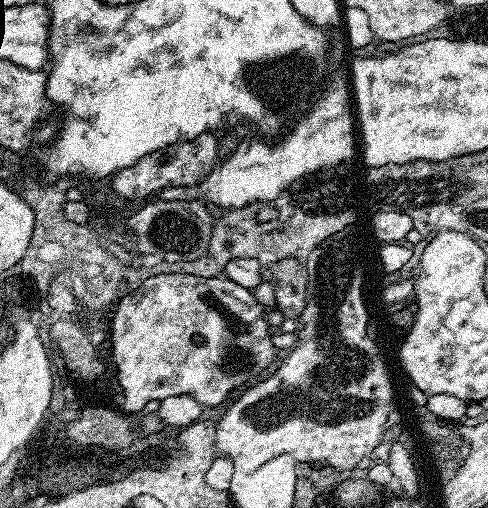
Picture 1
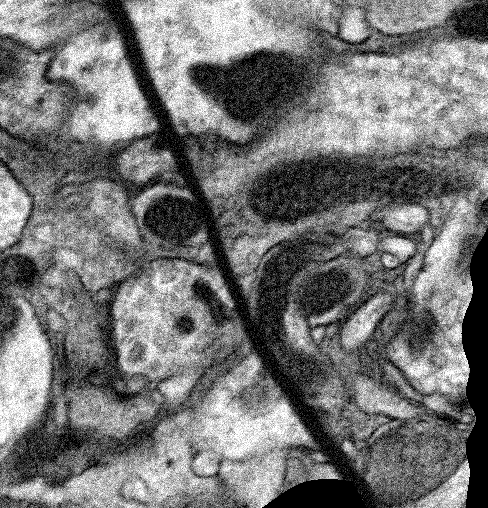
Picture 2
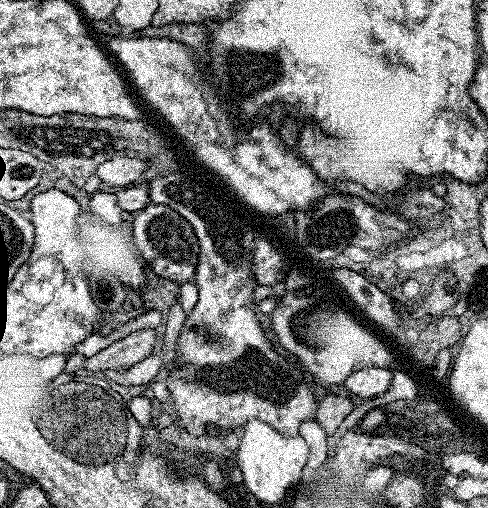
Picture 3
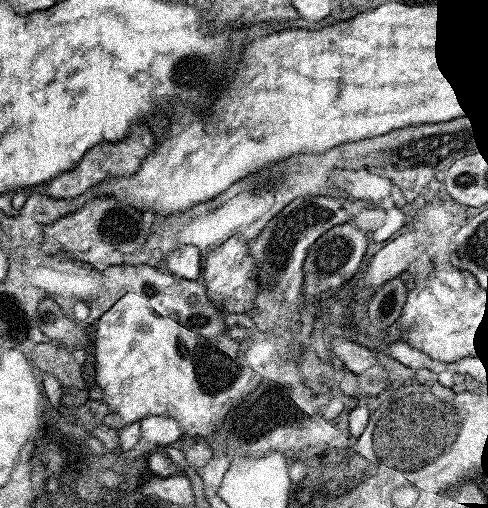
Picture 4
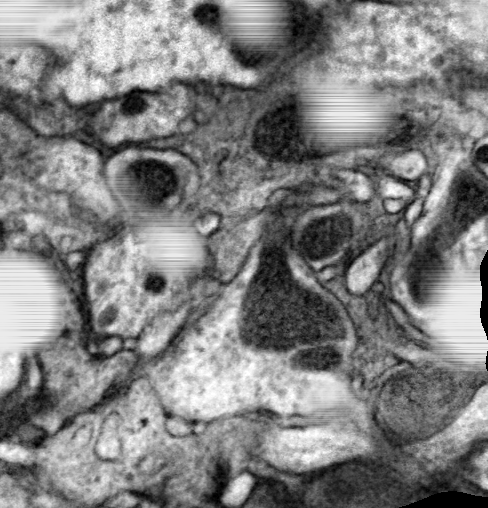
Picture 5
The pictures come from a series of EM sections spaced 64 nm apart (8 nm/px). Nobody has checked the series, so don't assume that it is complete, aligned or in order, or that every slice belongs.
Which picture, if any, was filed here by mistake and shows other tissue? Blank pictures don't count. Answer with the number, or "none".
none

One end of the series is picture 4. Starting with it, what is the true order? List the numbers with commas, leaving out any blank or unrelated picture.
4, 3, 1, 2, 5

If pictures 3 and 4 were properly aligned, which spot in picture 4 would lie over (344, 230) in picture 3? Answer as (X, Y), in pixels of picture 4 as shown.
(111, 230)

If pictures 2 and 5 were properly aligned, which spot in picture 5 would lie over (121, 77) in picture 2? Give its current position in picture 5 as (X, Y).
(87, 42)

